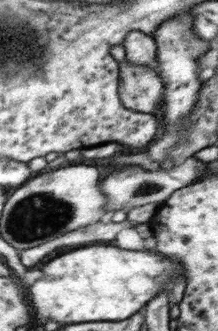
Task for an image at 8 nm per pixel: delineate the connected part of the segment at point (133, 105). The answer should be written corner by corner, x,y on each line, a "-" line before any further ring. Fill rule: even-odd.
121,61
119,95
125,108
158,117
161,93
160,77
148,65

